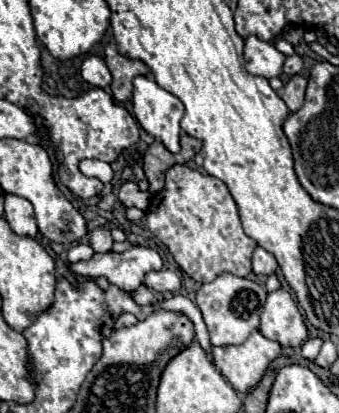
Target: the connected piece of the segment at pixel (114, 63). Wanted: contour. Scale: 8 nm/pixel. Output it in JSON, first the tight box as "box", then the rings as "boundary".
{"box":[105,42,151,102],"boundary":[[[113,42],[105,48],[105,64],[113,76],[111,92],[113,92],[115,100],[119,100],[119,102],[125,102],[131,98],[135,76],[139,76],[139,74],[149,76],[151,74],[151,70],[141,60],[131,60],[131,58],[121,56]]]}

